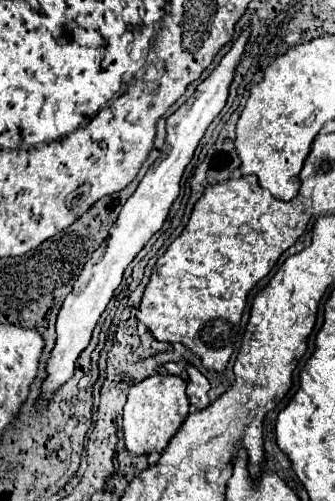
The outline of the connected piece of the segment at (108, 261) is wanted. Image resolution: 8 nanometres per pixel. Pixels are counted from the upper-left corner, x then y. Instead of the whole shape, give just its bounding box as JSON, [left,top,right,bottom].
[34,23,250,415]

